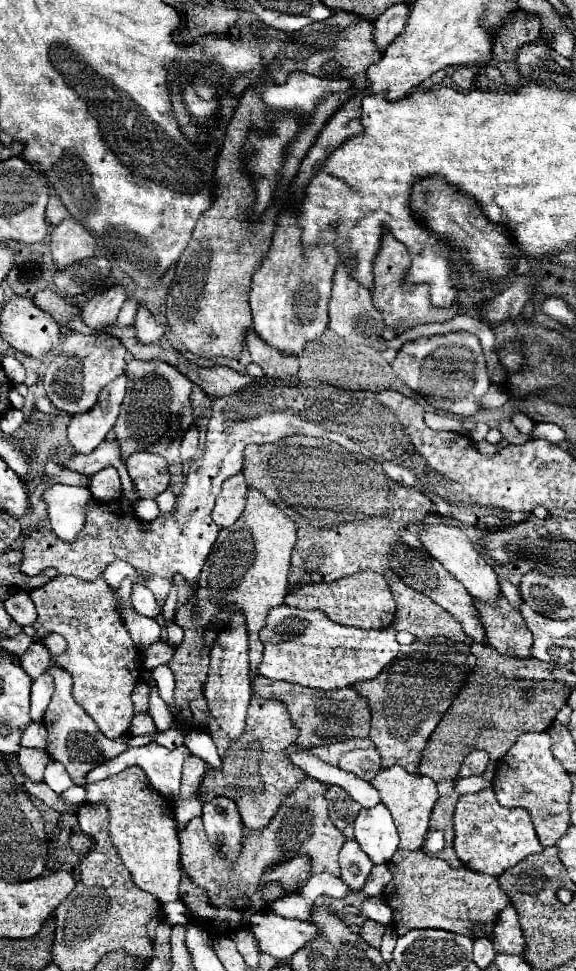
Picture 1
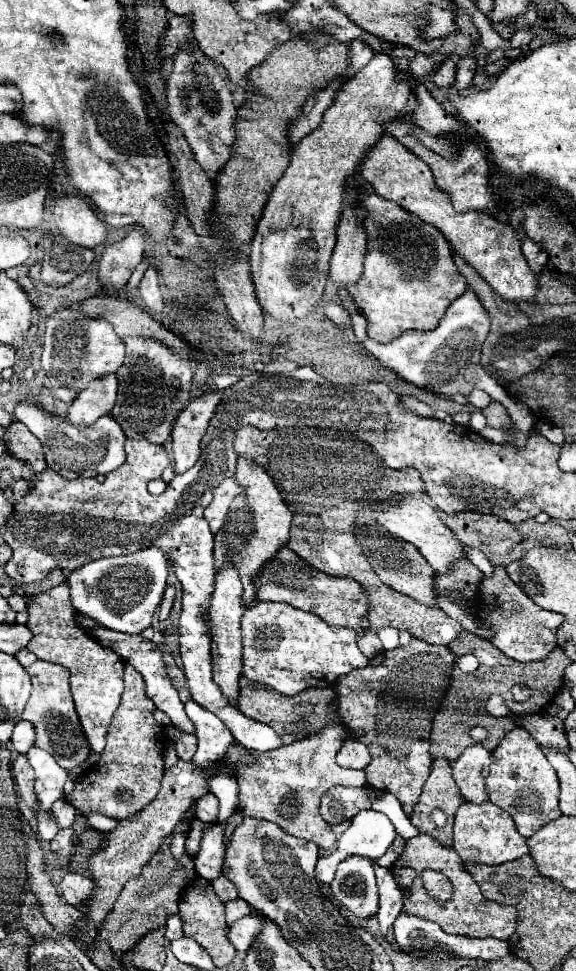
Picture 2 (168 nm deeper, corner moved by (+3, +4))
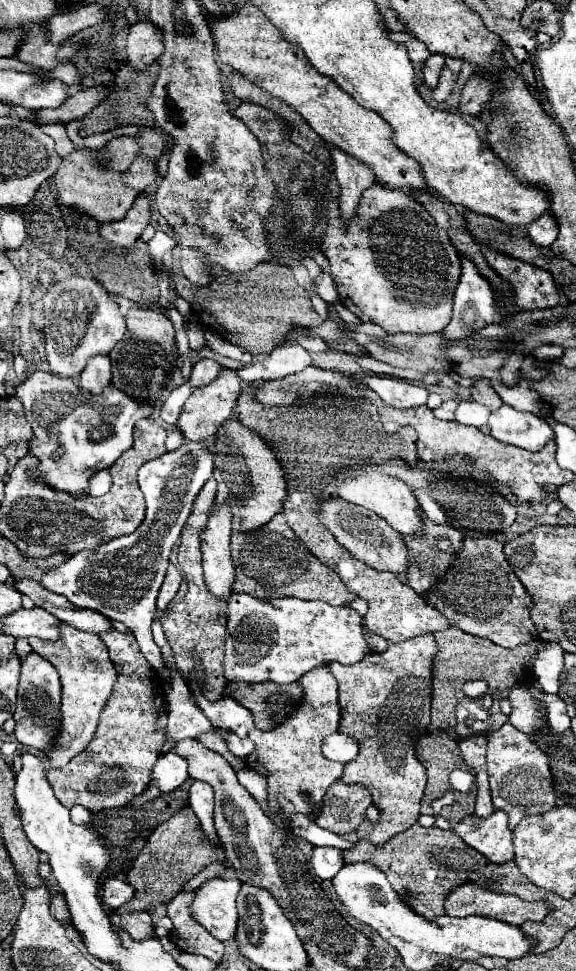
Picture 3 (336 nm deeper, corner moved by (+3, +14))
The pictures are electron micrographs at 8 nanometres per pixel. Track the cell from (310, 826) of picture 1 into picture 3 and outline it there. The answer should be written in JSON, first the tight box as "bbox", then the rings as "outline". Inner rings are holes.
{"bbox":[245,666,343,820],"outline":[[[327,666],[313,668],[311,672],[299,678],[299,684],[303,686],[303,696],[301,696],[301,704],[295,710],[295,714],[289,716],[279,726],[275,726],[273,730],[263,732],[263,730],[253,728],[249,732],[249,738],[255,744],[255,750],[245,758],[245,762],[251,770],[267,778],[271,808],[279,816],[283,816],[283,812],[277,804],[277,794],[285,794],[295,804],[297,812],[315,820],[319,812],[311,810],[311,806],[323,802],[327,788],[341,778],[339,774],[343,770],[343,764],[329,762],[321,754],[321,744],[317,742],[317,736],[329,736],[331,732],[335,732],[339,726],[341,714],[339,714],[339,702],[337,702],[337,682]],[[305,796],[309,796],[313,804],[309,804]]]}

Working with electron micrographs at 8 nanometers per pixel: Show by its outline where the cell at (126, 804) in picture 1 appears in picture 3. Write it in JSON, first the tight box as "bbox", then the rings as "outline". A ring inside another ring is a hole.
{"bbox":[47,630,167,812],"outline":[[[111,630],[99,634],[99,640],[109,650],[109,658],[117,670],[117,682],[99,716],[97,732],[89,746],[65,768],[53,768],[47,772],[55,798],[63,806],[71,808],[79,804],[91,812],[119,808],[119,802],[131,800],[147,788],[151,768],[161,756],[161,744],[165,740],[163,730],[167,728],[161,680],[141,654],[133,634]]]}

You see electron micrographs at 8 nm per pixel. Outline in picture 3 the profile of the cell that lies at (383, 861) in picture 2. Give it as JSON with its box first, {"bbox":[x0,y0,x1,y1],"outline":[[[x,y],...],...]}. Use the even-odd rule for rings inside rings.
{"bbox":[329,634,437,846],"outline":[[[431,634],[411,638],[409,642],[389,644],[389,650],[383,654],[367,654],[359,664],[341,666],[339,662],[329,664],[337,684],[339,684],[339,706],[341,706],[341,722],[339,732],[357,740],[359,754],[355,760],[345,764],[341,774],[341,782],[345,784],[361,784],[373,796],[373,806],[381,810],[381,820],[373,826],[373,822],[363,822],[357,830],[357,836],[367,838],[375,846],[385,844],[391,836],[407,830],[421,816],[419,802],[425,790],[425,768],[415,758],[415,740],[421,732],[427,730],[429,710],[431,710],[431,660],[437,652],[435,640]]]}

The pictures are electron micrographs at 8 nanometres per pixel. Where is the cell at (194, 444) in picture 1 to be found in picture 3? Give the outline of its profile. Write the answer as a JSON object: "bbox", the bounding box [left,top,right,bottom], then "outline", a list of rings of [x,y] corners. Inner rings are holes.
{"bbox":[179,370,241,442],"outline":[[[223,370],[213,382],[207,386],[199,386],[193,390],[193,394],[187,398],[183,412],[179,416],[179,428],[183,430],[183,436],[187,442],[207,442],[215,436],[217,428],[233,414],[233,408],[237,404],[237,398],[241,394],[241,378],[233,370]]]}

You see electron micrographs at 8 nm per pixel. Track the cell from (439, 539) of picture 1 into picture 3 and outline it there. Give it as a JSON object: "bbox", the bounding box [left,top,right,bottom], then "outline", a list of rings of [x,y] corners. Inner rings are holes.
{"bbox":[333,472,421,536],"outline":[[[363,472],[359,476],[353,476],[353,478],[345,478],[345,480],[339,480],[335,490],[333,490],[335,496],[347,500],[347,502],[353,502],[357,506],[363,506],[371,512],[375,512],[379,518],[383,518],[389,526],[393,526],[397,532],[409,536],[409,534],[415,534],[419,528],[421,528],[421,518],[417,514],[419,510],[419,504],[411,492],[411,488],[397,480],[397,478],[391,478],[387,474],[381,474],[381,472]]]}

